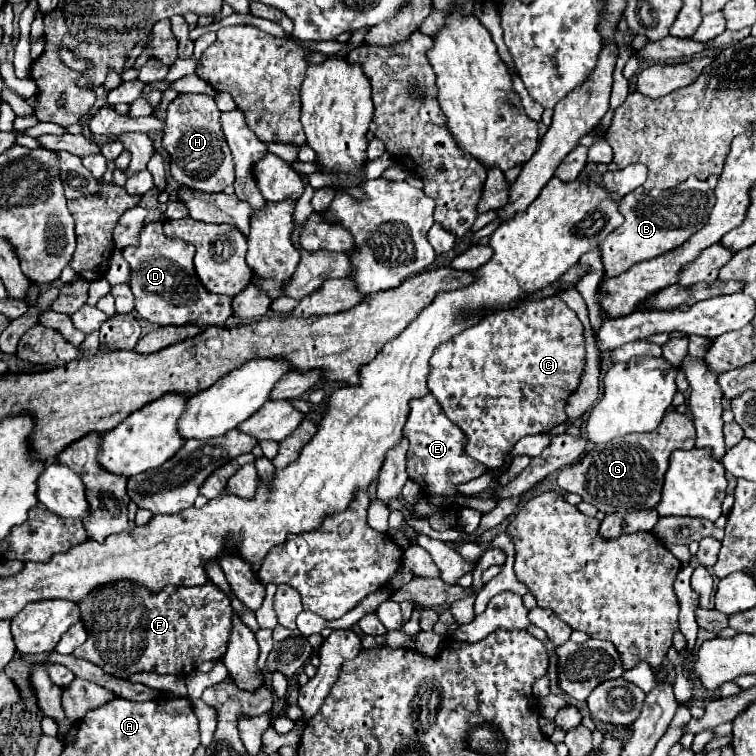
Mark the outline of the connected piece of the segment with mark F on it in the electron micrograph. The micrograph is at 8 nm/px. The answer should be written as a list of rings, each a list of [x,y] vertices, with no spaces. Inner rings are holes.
[[[118,581],[94,589],[84,601],[78,603],[78,607],[86,625],[88,639],[74,651],[74,657],[86,659],[98,665],[102,671],[122,679],[140,671],[172,673],[186,677],[196,671],[200,663],[224,657],[232,625],[230,599],[212,581],[200,587],[166,587],[158,593],[150,593],[146,587],[128,585],[128,581]]]

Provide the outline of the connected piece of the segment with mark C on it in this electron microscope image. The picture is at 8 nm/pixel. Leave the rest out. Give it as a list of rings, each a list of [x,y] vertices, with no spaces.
[[[554,295],[544,299],[526,299],[520,301],[518,307],[496,311],[472,329],[466,329],[436,347],[430,359],[432,371],[428,387],[446,417],[466,433],[466,453],[470,453],[470,457],[488,465],[488,469],[498,469],[504,463],[504,455],[518,443],[518,439],[548,433],[568,419],[564,405],[568,395],[576,391],[584,371],[586,349],[582,331],[584,327],[576,313]]]

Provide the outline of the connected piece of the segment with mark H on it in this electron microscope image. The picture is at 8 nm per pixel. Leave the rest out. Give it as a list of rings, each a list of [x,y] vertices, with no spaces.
[[[178,93],[166,109],[166,129],[162,145],[170,153],[172,177],[198,191],[224,191],[226,185],[234,183],[234,161],[230,147],[220,129],[220,109],[214,99],[202,93]]]

